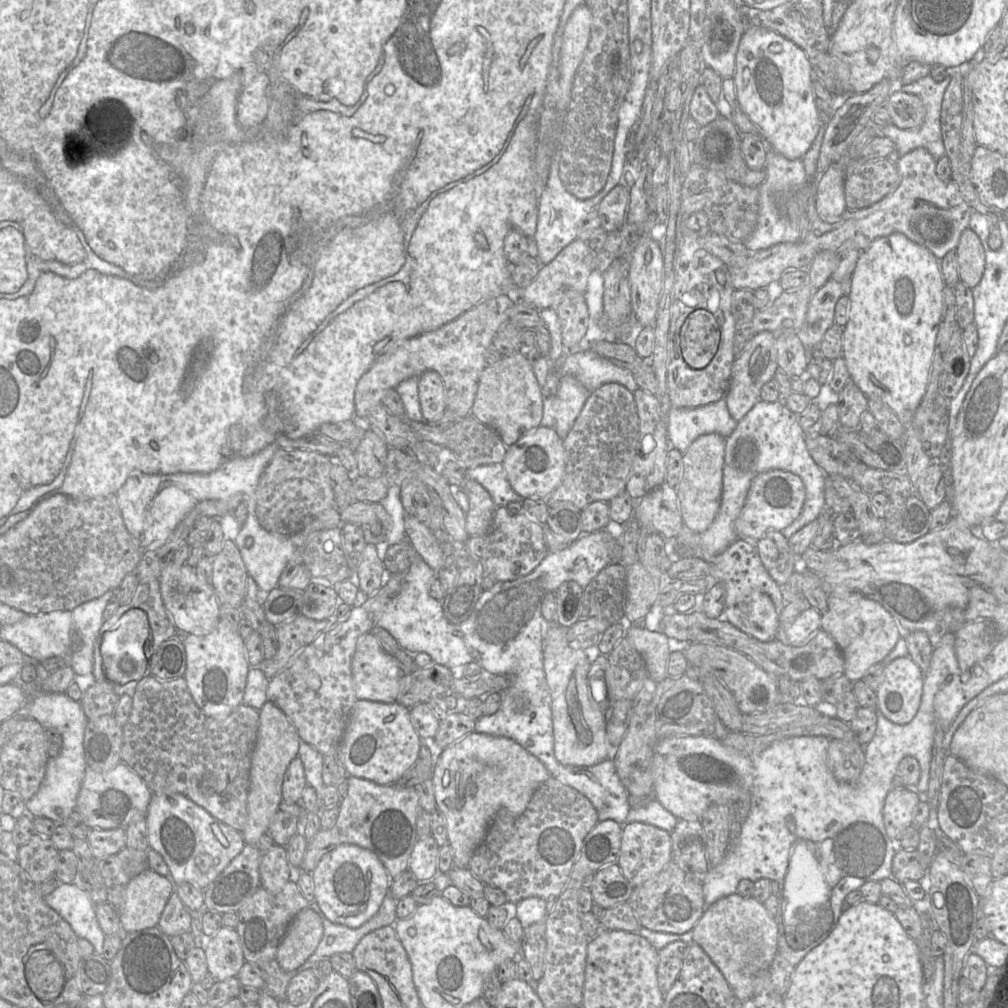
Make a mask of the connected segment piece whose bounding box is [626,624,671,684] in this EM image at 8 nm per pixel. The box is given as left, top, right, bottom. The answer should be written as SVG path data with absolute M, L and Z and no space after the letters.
M633 624L628 627L626 636L642 656L648 677L657 684L666 677L670 657L669 638L662 632L639 628Z

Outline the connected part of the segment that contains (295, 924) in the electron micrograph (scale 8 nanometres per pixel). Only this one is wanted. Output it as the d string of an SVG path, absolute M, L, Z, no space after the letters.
M307 907L296 914L280 942L276 960L285 972L296 970L311 956L323 937L320 916Z

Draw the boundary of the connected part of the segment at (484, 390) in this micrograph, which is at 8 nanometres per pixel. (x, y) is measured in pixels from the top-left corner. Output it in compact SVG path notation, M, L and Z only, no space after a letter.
M523 352L503 356L493 365L487 365L479 378L479 384L471 414L484 425L495 430L503 443L510 447L521 436L540 426L543 402L539 386L531 366Z

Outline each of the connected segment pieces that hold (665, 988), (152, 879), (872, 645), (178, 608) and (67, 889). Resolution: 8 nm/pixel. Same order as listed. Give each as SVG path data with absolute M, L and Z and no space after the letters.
M676 941L658 951L657 979L663 994L666 994L674 985L689 951L689 945Z
M146 869L134 877L124 891L124 900L117 908L123 931L126 933L153 928L171 894L172 880Z
M846 587L829 589L828 609L822 614L821 628L837 643L845 659L845 676L855 682L862 680L868 669L880 663L900 638L894 617L878 602Z
M171 561L161 572L159 583L163 604L170 614L178 632L185 633L186 635L206 635L213 631L220 619L219 602L211 583L207 583L200 578L196 573L195 567L191 567L186 563L183 565L176 565Z
M60 883L51 894L44 897L44 900L49 907L70 924L78 938L86 939L93 945L95 954L102 953L106 935L100 928L95 904L86 890L80 889L72 883Z

